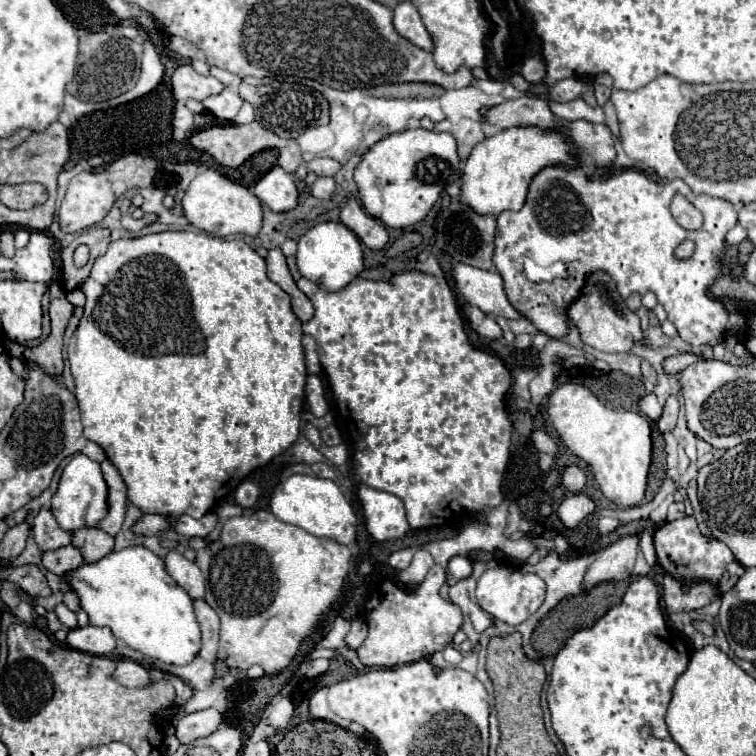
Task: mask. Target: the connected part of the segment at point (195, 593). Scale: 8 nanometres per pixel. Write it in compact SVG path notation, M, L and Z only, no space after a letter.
M171 550L165 558L165 566L173 580L177 580L177 584L181 584L181 588L185 588L193 600L205 596L205 580L195 562L189 562L183 554Z

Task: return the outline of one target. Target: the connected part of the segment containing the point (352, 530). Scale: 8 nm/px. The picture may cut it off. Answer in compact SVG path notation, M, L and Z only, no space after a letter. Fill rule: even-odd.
M293 474L287 480L279 482L271 496L271 512L287 524L299 526L313 536L329 538L339 544L351 544L357 538L357 516L352 503L345 500L339 486L333 480L317 476Z

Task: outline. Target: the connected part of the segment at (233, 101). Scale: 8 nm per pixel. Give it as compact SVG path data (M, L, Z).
M225 88L225 92L211 96L207 100L203 100L203 106L207 112L211 112L219 122L231 122L235 118L235 114L239 112L243 100L239 98L237 92Z

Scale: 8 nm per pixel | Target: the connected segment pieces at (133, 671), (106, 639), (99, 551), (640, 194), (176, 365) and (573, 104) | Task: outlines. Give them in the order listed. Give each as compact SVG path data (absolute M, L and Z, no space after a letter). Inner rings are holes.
M127 658L117 660L117 668L113 672L113 678L127 688L141 688L141 686L151 682L149 672L141 664L137 664L133 660L127 660Z
M89 624L83 628L69 630L67 646L87 652L87 654L109 656L115 650L115 636L109 632L109 628L99 628L99 626Z
M79 528L73 532L73 546L81 550L83 562L93 564L113 550L115 538L101 532L99 528Z
M555 164L543 168L533 176L525 206L519 212L501 212L497 216L497 236L503 240L503 250L495 252L493 264L497 272L503 276L505 294L513 304L513 308L519 314L523 314L539 332L551 338L563 338L569 334L567 308L579 298L581 288L585 284L585 276L601 270L615 280L621 298L627 298L633 292L641 296L645 292L653 292L657 296L657 302L665 308L669 320L677 326L679 336L685 342L689 342L691 346L705 344L713 348L721 344L721 338L725 334L725 306L719 300L711 298L707 290L715 284L717 278L729 272L729 268L723 264L723 258L727 254L725 236L735 224L737 224L737 210L731 202L703 194L697 196L681 178L675 178L667 184L659 184L647 178L643 172L629 168L611 174L607 180L601 178L589 180L581 168ZM675 192L687 196L703 212L703 226L699 230L681 228L671 216L669 202ZM685 240L691 240L695 244L695 252L691 254L691 258L681 260L675 256L675 248ZM523 256L537 256L537 266L541 268L549 268L557 262L562 262L561 260L569 260L569 264L573 264L573 280L565 280L565 284L557 284L557 280L551 284L533 284L521 272Z
M161 232L141 238L115 240L109 250L95 260L91 276L81 290L87 296L87 304L69 346L69 362L75 378L75 396L81 408L83 436L105 450L107 458L125 480L127 498L141 512L161 512L163 516L169 516L171 522L181 514L201 518L225 496L235 492L247 474L269 464L297 440L307 380L301 346L303 330L299 318L291 310L289 294L267 278L265 260L249 244L237 238L225 240L205 232Z
M575 98L571 102L549 102L555 116L573 122L573 120L587 120L587 122L605 122L603 110L599 106L589 106L583 98Z

